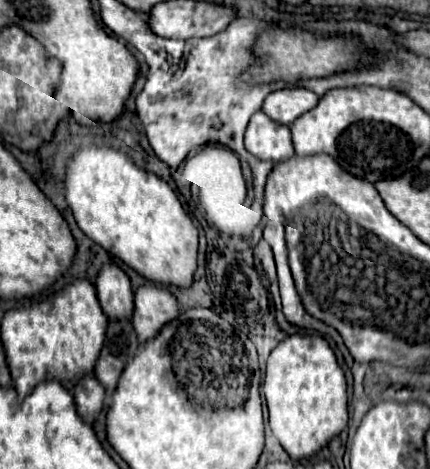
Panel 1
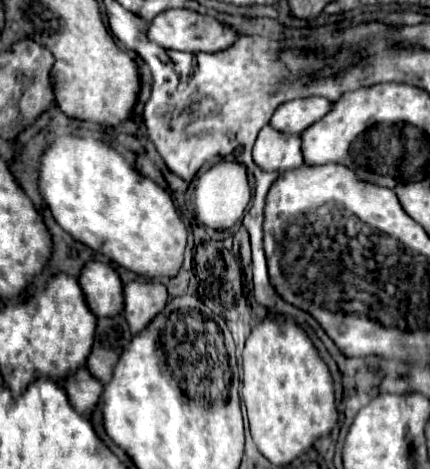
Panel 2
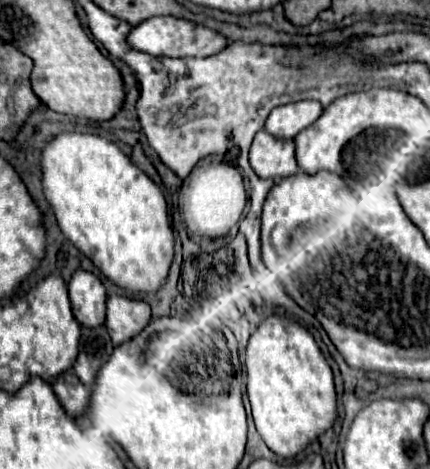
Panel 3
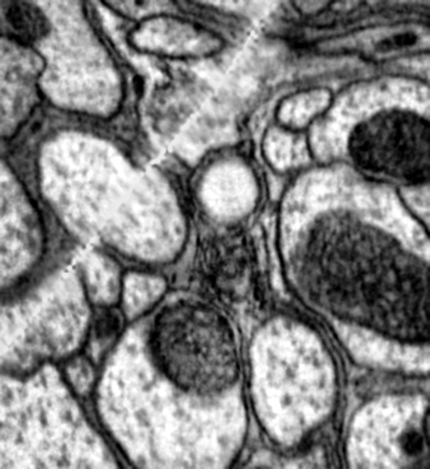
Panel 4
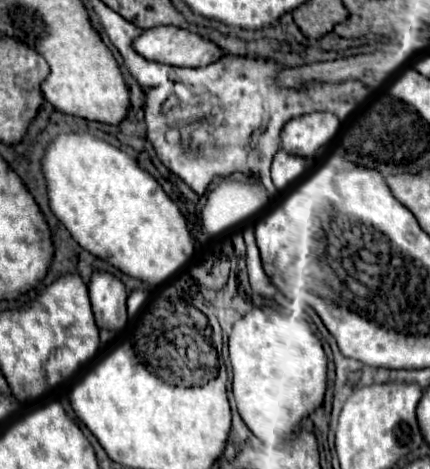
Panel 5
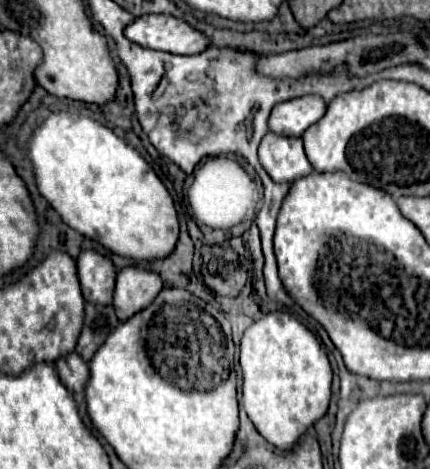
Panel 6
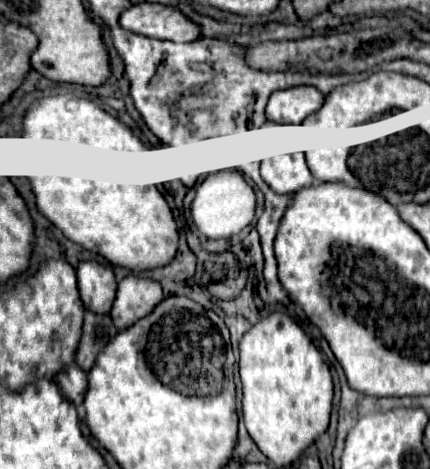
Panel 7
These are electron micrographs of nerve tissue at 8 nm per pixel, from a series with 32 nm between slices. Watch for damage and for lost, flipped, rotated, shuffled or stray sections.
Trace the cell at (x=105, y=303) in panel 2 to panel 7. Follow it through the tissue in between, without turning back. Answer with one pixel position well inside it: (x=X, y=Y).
(x=96, y=284)

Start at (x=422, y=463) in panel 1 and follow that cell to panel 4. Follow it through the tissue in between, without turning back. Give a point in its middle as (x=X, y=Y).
(x=386, y=436)

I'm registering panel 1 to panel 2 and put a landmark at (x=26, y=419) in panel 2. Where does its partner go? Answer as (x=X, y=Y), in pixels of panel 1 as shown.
(x=30, y=420)

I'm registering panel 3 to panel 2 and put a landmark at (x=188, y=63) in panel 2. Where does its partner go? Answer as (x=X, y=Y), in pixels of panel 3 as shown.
(x=181, y=67)

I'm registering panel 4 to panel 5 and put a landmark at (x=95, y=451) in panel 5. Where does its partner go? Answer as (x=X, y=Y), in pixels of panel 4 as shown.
(x=116, y=457)

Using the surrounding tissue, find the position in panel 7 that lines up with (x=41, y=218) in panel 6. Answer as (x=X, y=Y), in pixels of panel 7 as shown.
(x=42, y=233)

